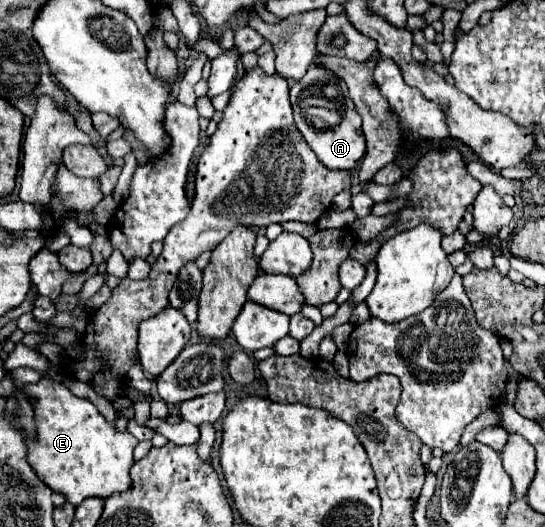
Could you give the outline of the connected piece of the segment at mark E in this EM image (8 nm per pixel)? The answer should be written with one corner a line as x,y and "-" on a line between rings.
41,378
37,384
27,384
21,392
25,392
25,396
33,400
37,424
37,440
29,442
29,464
53,492
63,494
67,502
79,506
85,498
109,498
113,494
131,490
129,470
135,462
133,450
139,442
135,436
131,436
129,432
119,432
87,398
77,398
61,382

